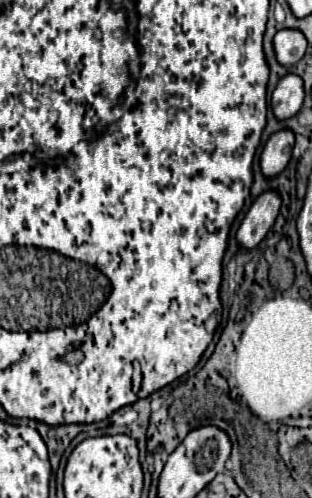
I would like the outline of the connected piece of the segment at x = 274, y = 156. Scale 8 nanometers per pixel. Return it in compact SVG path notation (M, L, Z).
M279 130L267 140L259 156L259 166L265 178L275 178L285 170L291 158L293 144L295 144L295 136L291 130Z

